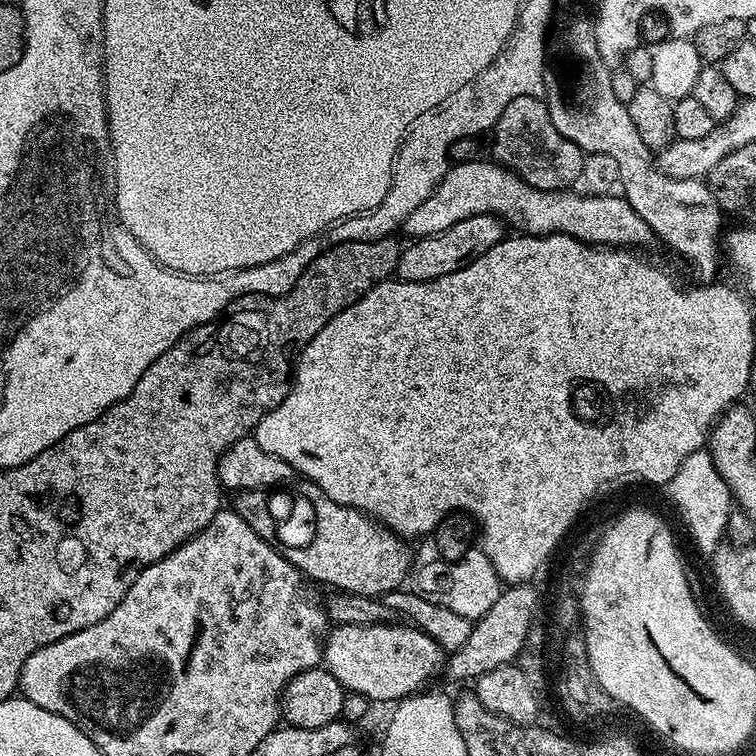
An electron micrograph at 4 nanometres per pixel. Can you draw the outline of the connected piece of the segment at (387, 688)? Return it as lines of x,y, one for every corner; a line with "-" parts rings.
397,622
382,624
336,624
327,633
322,644
322,664
348,692
362,694
371,702
392,700
399,702
405,696
413,695
425,687
424,684
444,664
445,649
441,648
432,637
415,626
407,628

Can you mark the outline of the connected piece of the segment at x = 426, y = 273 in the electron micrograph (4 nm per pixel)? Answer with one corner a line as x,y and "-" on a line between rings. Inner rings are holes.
478,214
474,218
462,218
462,222
454,222
454,226
450,226
450,230
442,230
442,234
412,240
409,248
408,245
401,247
395,279
426,282
442,278
442,274
454,274
454,270
462,270
470,262
474,262
474,258
486,254
486,250
505,239
505,236
506,225
499,216

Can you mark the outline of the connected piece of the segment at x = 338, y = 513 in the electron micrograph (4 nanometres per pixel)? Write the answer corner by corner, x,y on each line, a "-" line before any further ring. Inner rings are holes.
301,481
297,495
308,501
314,512
314,532
306,544
286,544
276,527
275,544
292,565
312,579
341,592
378,598
397,591
412,568
407,544
391,529
378,525
363,512
334,502
312,481

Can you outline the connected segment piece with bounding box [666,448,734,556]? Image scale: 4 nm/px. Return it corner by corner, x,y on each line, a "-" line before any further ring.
706,448
687,456
686,461
678,468
678,473
666,486
671,502
678,508
683,522
692,538
693,544
710,556
723,541
723,534
730,516
733,498
725,480
717,472
712,454

